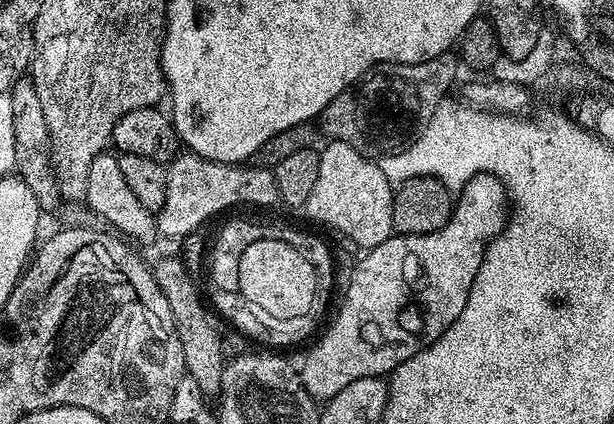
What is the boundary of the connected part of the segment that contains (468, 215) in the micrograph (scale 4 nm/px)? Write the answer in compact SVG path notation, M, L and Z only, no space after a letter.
M477 173L460 190L451 219L439 227L439 231L431 231L427 235L394 235L368 250L349 277L349 286L345 289L345 298L337 309L333 326L318 339L317 346L299 365L301 382L307 392L318 402L324 403L339 395L347 383L355 383L355 379L384 378L392 374L394 369L411 359L411 355L435 343L435 339L439 339L439 335L443 335L443 331L447 331L447 327L459 319L467 303L471 283L479 271L479 263L483 263L485 249L504 229L506 220L507 194L504 183L489 173Z

